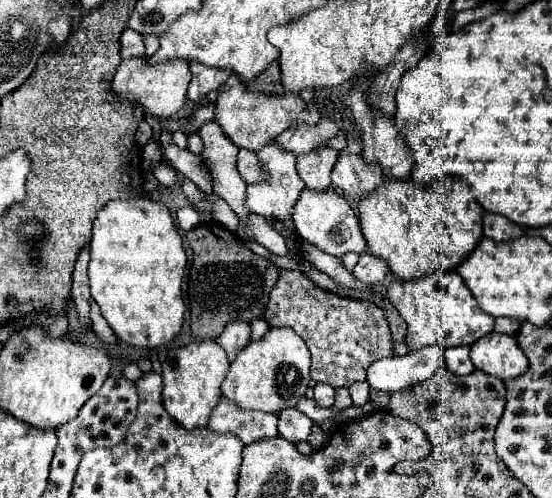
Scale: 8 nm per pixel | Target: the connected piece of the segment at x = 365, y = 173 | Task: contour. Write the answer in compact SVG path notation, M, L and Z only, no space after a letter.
M341 153L331 179L335 191L341 191L347 201L359 203L383 183L383 173L379 173L379 165L367 165L361 155Z

